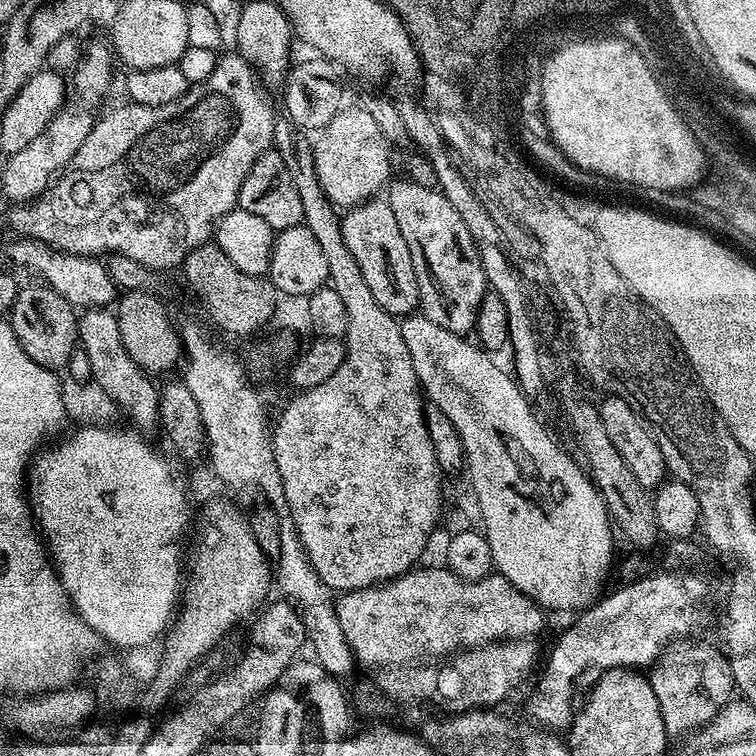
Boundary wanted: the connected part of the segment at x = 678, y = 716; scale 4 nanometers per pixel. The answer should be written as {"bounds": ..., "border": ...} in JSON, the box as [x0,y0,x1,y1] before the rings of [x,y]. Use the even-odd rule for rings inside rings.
{"bounds":[650,642,734,738],"border":[[[692,642],[669,644],[650,668],[654,698],[658,698],[662,722],[672,738],[682,735],[683,732],[692,734],[703,728],[734,696],[732,671],[727,655],[721,649],[719,652],[712,644],[688,643]]]}

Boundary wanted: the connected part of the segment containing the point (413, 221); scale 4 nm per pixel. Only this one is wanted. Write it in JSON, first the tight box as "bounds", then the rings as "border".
{"bounds":[386,178,486,333],"border":[[[407,178],[395,180],[387,185],[386,199],[390,210],[394,210],[394,218],[398,218],[398,230],[402,230],[402,238],[410,250],[410,262],[414,262],[414,274],[418,278],[420,291],[419,311],[450,332],[471,333],[476,327],[476,311],[486,291],[484,271],[474,246],[474,238],[470,238],[470,230],[466,230],[458,210],[446,202],[438,187],[418,186],[418,182]]]}

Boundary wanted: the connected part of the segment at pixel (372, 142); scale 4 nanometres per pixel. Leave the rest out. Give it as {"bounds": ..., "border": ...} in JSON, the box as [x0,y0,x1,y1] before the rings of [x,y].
{"bounds":[311,106,393,209],"border":[[[358,106],[358,108],[341,107],[336,116],[330,118],[330,122],[326,122],[326,126],[319,129],[315,136],[311,141],[314,170],[318,174],[318,182],[326,194],[326,198],[337,209],[355,208],[356,205],[364,203],[365,200],[373,199],[379,193],[376,191],[380,187],[381,191],[389,183],[390,177],[393,175],[393,173],[391,174],[392,156],[388,153],[390,145],[382,136],[382,132],[378,130],[378,123],[370,118],[370,114],[367,113],[364,106]]]}

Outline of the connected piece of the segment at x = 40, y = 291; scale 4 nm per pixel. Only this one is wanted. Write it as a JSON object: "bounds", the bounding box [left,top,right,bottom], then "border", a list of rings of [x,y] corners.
{"bounds":[10,282,78,370],"border":[[[32,282],[27,286],[21,287],[20,293],[16,296],[16,301],[10,313],[10,323],[14,334],[18,338],[18,342],[22,346],[22,350],[26,350],[28,357],[34,362],[38,362],[38,366],[46,366],[53,370],[64,370],[68,367],[68,359],[70,354],[78,346],[78,312],[72,307],[71,302],[66,298],[62,298],[62,294],[58,294],[54,289],[45,286],[40,282]]]}

